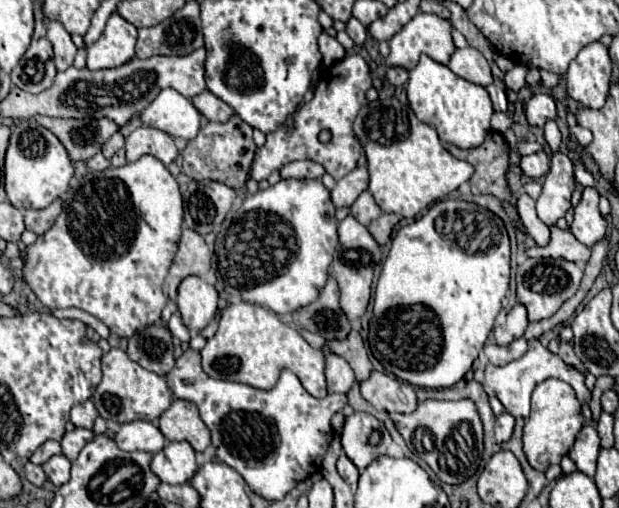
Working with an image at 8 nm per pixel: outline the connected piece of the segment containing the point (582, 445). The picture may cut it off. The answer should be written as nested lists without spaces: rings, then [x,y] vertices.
[[[585,425],[571,449],[571,459],[575,461],[577,469],[589,477],[595,475],[595,463],[597,463],[597,455],[599,455],[599,435],[595,427]]]

